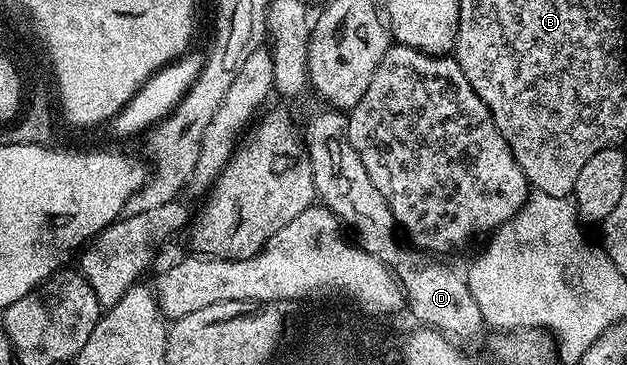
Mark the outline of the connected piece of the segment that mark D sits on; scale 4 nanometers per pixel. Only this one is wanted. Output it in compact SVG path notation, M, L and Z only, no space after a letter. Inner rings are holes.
M333 107L321 108L307 119L306 129L304 125L306 154L312 163L317 200L331 209L343 226L350 228L351 225L355 233L353 236L362 248L390 268L402 286L408 309L410 305L418 320L415 322L439 329L447 337L462 343L476 340L484 330L484 322L465 276L457 273L452 266L445 265L442 262L445 260L435 259L429 252L398 242L398 220L392 215L388 203L384 203L384 195L376 191L364 163L360 163L360 155L356 155L356 147L352 147L348 139L347 114Z

